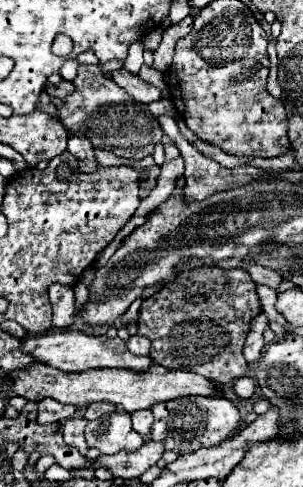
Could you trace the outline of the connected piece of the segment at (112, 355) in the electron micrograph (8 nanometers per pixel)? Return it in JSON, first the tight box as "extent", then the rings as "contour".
{"extent":[21,330,153,372],"contour":[[[77,330],[67,332],[53,332],[53,334],[41,334],[41,336],[27,336],[21,340],[21,350],[25,354],[33,356],[35,362],[49,364],[63,372],[85,372],[91,368],[131,368],[135,372],[145,372],[153,360],[149,356],[133,356],[125,340],[121,338],[109,338],[109,336],[87,336]]]}

